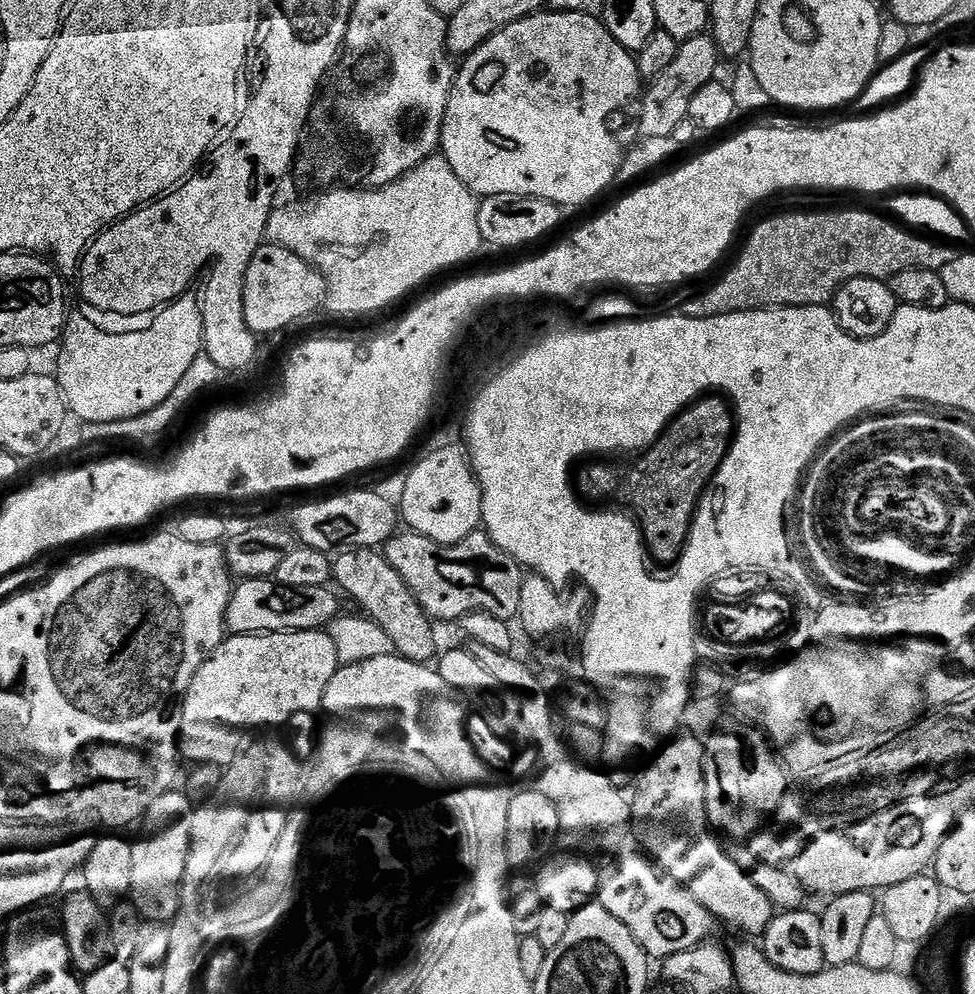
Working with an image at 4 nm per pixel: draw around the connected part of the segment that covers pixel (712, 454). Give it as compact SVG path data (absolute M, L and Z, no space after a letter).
M721 395L700 397L680 412L643 453L640 472L630 473L628 480L626 476L624 486L626 492L628 488L641 536L653 563L671 566L679 560L688 540L696 505L728 455L734 429L733 411Z

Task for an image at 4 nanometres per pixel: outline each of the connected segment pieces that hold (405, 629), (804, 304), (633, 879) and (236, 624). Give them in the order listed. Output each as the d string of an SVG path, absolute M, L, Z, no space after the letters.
M346 548L337 551L332 560L332 580L340 583L339 591L345 597L348 595L350 599L360 603L359 611L363 615L382 626L386 634L390 634L396 647L395 655L413 660L416 664L428 664L431 656L437 655L433 621L414 598L410 586L402 582L402 574L398 574L398 570L394 570L394 566L390 566L390 562L379 551L371 548Z
M872 216L788 217L766 225L757 223L753 228L740 257L733 262L732 269L713 288L708 288L701 296L686 301L678 308L679 315L714 318L735 312L754 312L757 308L818 308L827 305L847 280L874 278L888 282L894 274L902 274L902 270L925 268L939 272L941 268L954 262L952 253L942 254L924 241L912 240L912 237L890 228L888 224L880 223L880 220L875 220Z
M639 855L624 856L613 868L600 872L598 903L628 927L649 957L663 958L701 947L718 928L717 921L690 890L667 876L647 855Z
M272 578L240 580L233 587L230 606L226 610L227 631L233 636L255 636L261 632L314 632L327 629L342 612L341 597L330 589L328 586L287 588Z

